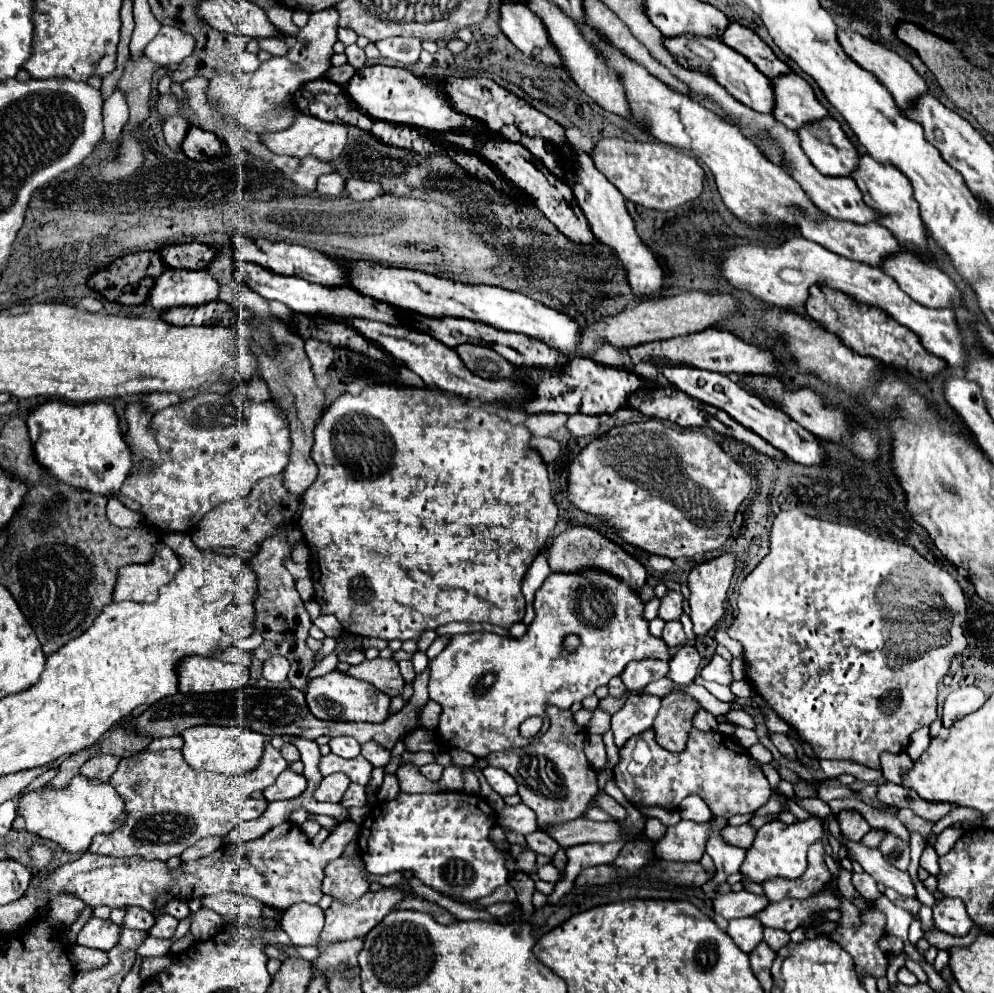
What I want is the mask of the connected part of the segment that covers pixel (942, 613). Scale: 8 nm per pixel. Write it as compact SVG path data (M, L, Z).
M798 509L782 511L782 513L778 513L778 515L774 517L772 533L770 533L770 553L768 553L768 555L756 565L756 569L742 581L742 585L740 585L740 597L738 597L738 609L740 609L740 613L736 615L736 621L732 623L728 635L730 635L732 639L740 641L742 647L744 647L748 681L754 681L756 689L760 691L760 695L770 703L770 707L772 707L788 725L792 725L792 727L798 731L798 735L814 749L814 753L816 753L818 759L844 759L844 761L854 761L854 763L866 765L866 767L870 767L870 769L878 769L878 767L880 767L880 755L882 755L882 753L902 753L902 751L906 751L908 741L910 741L910 735L912 735L918 727L930 725L930 723L938 717L938 715L936 715L936 687L938 687L938 683L944 679L944 675L948 673L950 661L952 661L958 653L962 653L962 651L966 649L966 645L968 645L966 635L964 635L964 629L962 629L962 625L964 625L964 621L966 621L966 597L964 597L964 591L962 591L962 587L958 585L958 581L956 581L944 567L940 567L940 565L934 563L934 561L924 559L924 557L922 557L916 549L912 549L910 545L904 545L904 543L896 543L896 541L888 541L888 539L876 537L876 535L866 533L866 531L862 531L862 529L858 529L858 527L852 527L852 525L840 525L840 523L832 523L832 521L822 521L822 519L816 519L816 517L810 517L810 515L802 513L802 511L798 511Z

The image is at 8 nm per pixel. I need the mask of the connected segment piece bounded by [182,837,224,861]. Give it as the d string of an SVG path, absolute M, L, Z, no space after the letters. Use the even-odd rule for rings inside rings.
M204 837L204 839L200 839L196 845L192 845L190 849L186 849L186 851L182 853L182 861L206 857L206 855L214 853L216 849L220 849L220 845L224 845L224 837Z

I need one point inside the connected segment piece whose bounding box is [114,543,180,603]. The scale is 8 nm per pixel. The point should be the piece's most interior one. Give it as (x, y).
(141, 583)

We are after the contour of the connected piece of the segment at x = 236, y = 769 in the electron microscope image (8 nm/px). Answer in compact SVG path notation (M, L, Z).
M198 725L190 727L182 733L184 747L182 755L188 765L196 771L214 771L214 773L248 773L252 771L262 753L264 753L264 737L244 727L218 727L218 725Z

